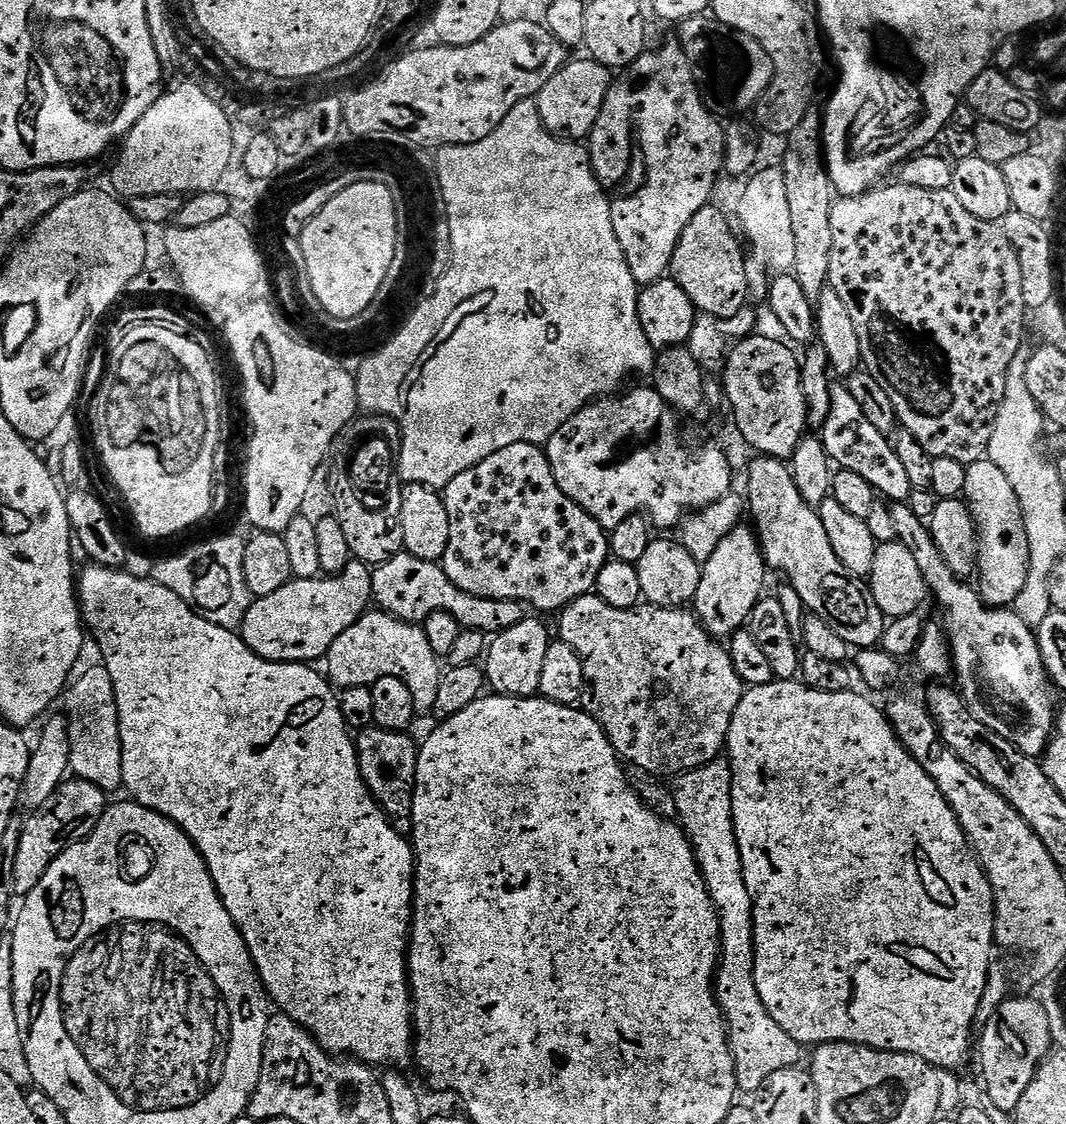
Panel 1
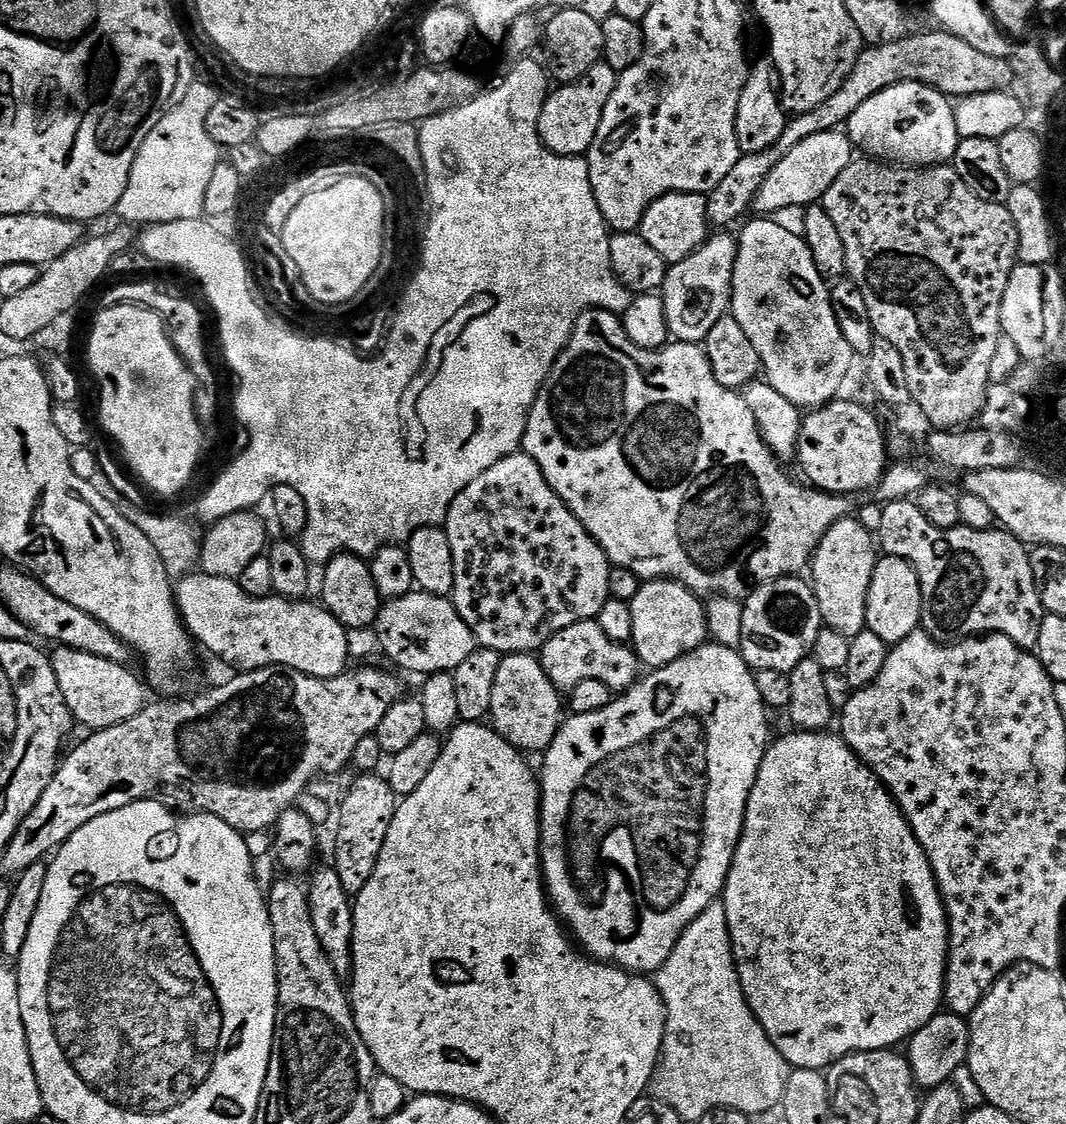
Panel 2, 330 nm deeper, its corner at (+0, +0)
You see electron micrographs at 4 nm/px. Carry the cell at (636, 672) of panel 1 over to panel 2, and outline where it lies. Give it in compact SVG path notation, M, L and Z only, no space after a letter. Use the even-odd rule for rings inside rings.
M595 620L566 626L566 630L554 634L554 638L540 649L538 659L550 682L554 682L562 694L571 693L572 688L578 686L578 682L586 682L586 678L606 682L614 694L623 694L642 676L642 665L635 651L629 645L606 638L602 626L598 626Z

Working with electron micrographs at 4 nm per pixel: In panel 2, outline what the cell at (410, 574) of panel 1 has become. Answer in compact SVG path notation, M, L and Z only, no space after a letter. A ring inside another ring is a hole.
M419 590L381 603L374 629L383 654L385 652L398 667L417 672L420 678L433 676L435 672L455 672L478 647L470 626L462 622L449 597Z

